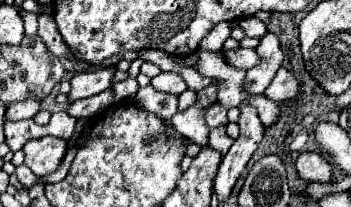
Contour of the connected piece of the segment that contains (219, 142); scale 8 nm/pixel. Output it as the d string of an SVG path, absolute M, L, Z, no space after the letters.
M217 126L217 128L211 128L209 132L209 146L219 150L221 154L225 154L225 150L229 150L229 146L233 144L235 140L227 134L227 126Z

